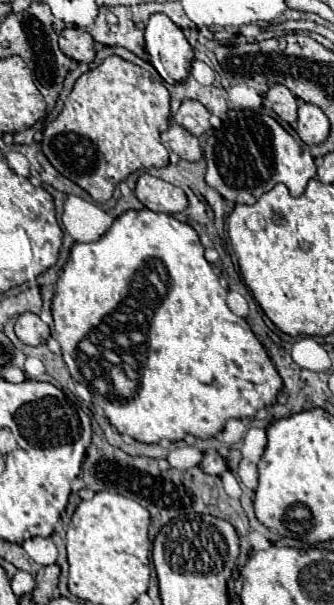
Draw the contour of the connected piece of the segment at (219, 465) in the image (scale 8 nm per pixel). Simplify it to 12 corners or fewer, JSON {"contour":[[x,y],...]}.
{"contour":[[214,449],[204,453],[200,467],[208,475],[222,475],[226,461]]}

